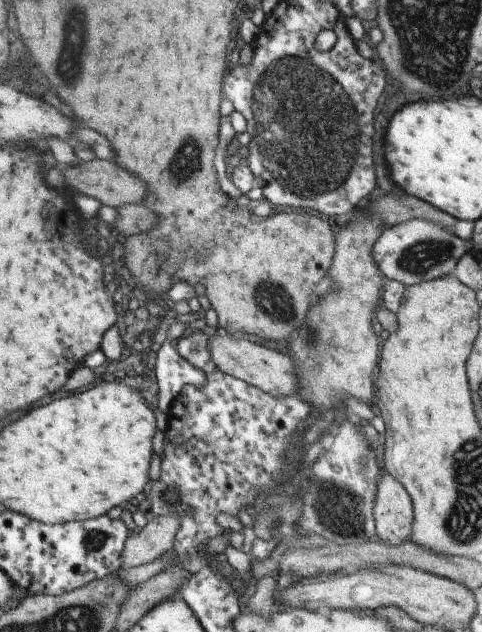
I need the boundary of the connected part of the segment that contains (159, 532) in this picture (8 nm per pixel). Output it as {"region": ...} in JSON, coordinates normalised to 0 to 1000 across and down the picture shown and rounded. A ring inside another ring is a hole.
{"region":[[[367,815],[320,816],[293,840],[268,850],[255,873],[255,899],[311,892],[349,870],[359,877],[363,851],[373,834],[376,824]]]}

